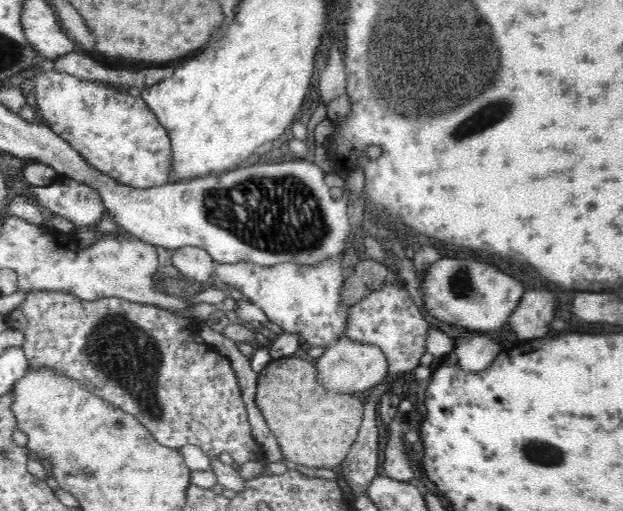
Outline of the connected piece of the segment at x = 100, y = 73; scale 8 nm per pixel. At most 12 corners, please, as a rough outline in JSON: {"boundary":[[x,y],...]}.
{"boundary":[[72,51],[52,70],[108,86],[122,85],[122,69]]}

